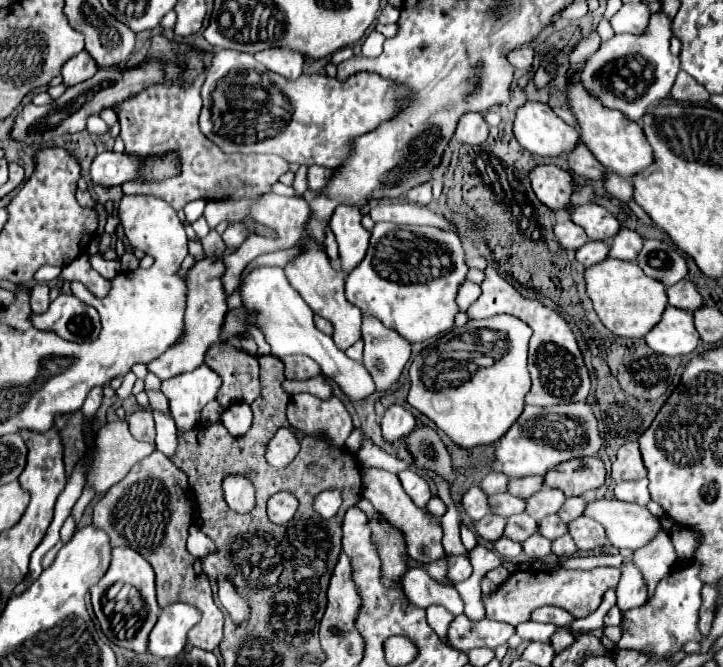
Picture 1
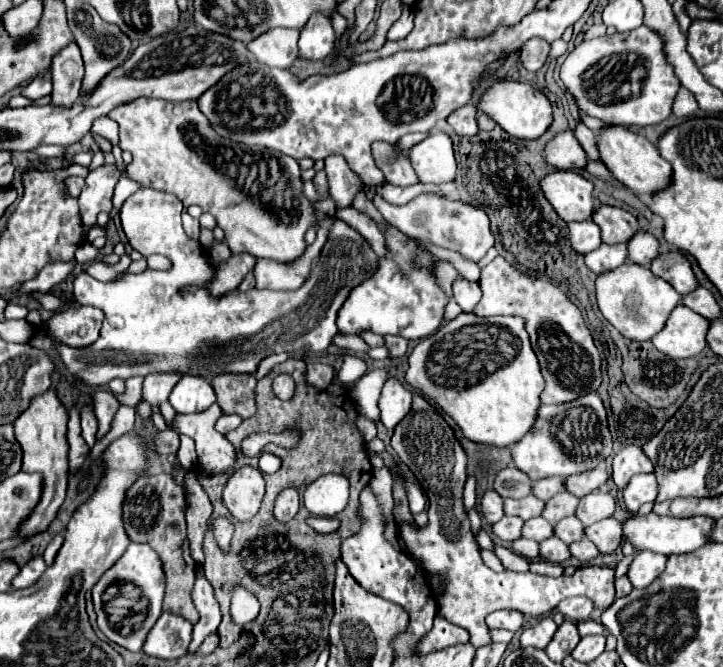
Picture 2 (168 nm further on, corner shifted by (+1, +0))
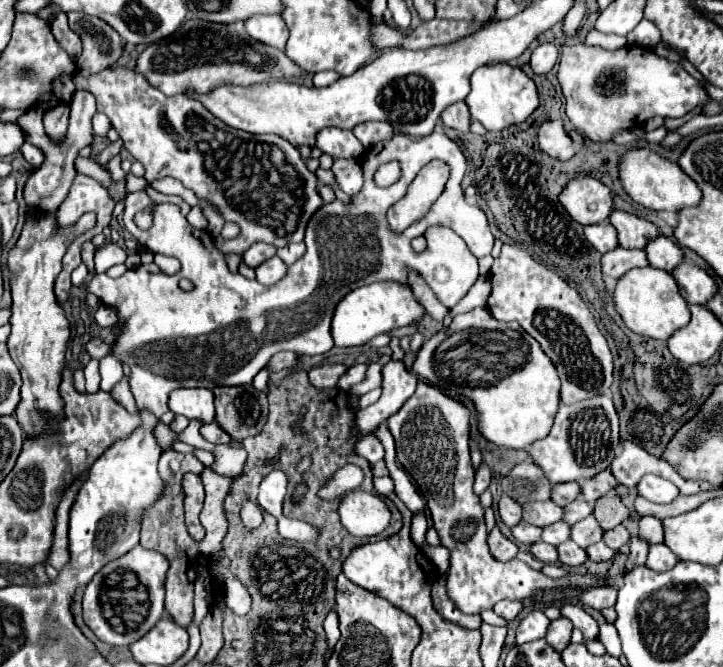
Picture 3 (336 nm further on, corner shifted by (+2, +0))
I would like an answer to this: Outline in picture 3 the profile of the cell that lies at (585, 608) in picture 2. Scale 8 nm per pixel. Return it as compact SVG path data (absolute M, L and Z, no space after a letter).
M613 586L591 588L591 590L587 590L587 592L583 592L579 596L579 602L583 606L595 608L595 610L603 610L603 608L615 606L615 600L617 600L617 588L613 588Z

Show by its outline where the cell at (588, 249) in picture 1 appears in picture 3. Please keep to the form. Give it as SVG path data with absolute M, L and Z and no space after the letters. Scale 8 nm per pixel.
M615 248L601 258L603 264L603 274L607 278L619 280L625 272L637 268L637 266L649 266L649 260L645 260L643 250L625 250L625 248Z

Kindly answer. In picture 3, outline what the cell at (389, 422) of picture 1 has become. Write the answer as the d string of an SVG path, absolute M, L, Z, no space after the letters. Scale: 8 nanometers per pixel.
M389 360L383 366L383 394L381 398L371 404L365 410L359 410L355 414L355 426L353 434L355 438L361 438L369 434L377 424L385 422L391 414L395 414L409 396L415 392L415 384L419 378L415 378L413 372L409 372L403 364L403 360Z

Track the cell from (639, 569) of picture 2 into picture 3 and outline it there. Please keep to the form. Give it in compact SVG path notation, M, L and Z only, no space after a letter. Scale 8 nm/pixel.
M653 544L649 550L649 556L647 556L647 566L655 572L671 570L677 562L679 562L679 558L665 544Z

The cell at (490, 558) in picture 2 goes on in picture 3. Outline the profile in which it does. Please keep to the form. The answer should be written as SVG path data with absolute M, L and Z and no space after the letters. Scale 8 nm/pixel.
M495 526L491 532L489 532L489 548L491 548L491 554L497 558L497 560L511 560L517 556L519 552L519 546L515 542L511 542L509 538L505 538L499 530L499 526Z

